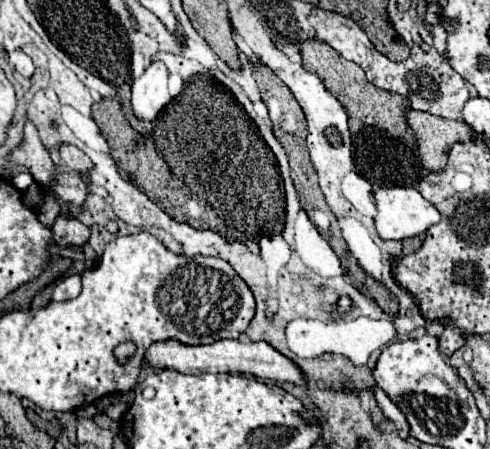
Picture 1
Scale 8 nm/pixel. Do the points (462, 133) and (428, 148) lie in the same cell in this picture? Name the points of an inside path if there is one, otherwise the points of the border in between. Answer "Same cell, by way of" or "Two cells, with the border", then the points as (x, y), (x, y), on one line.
Same cell, by way of (455, 127)

